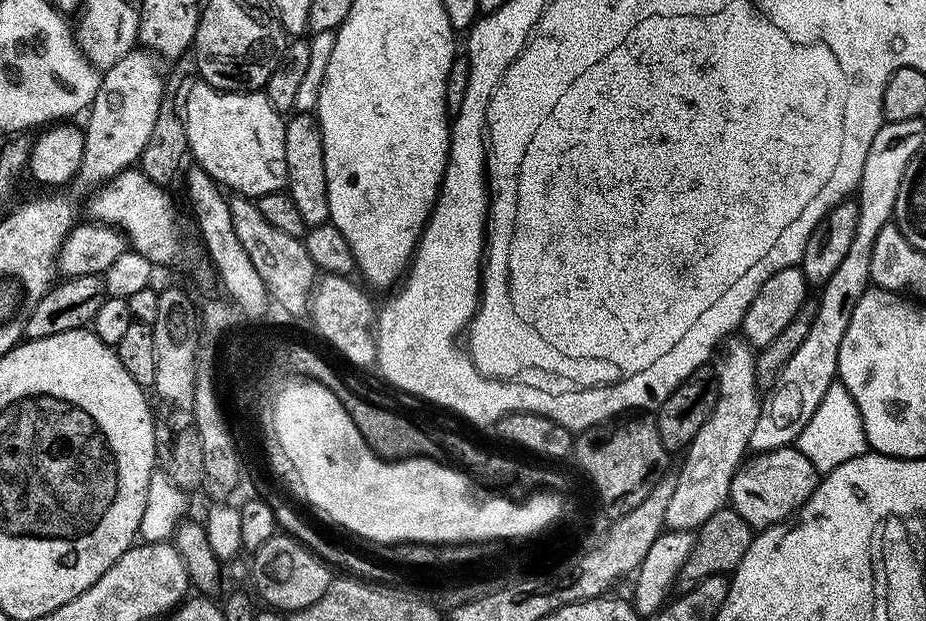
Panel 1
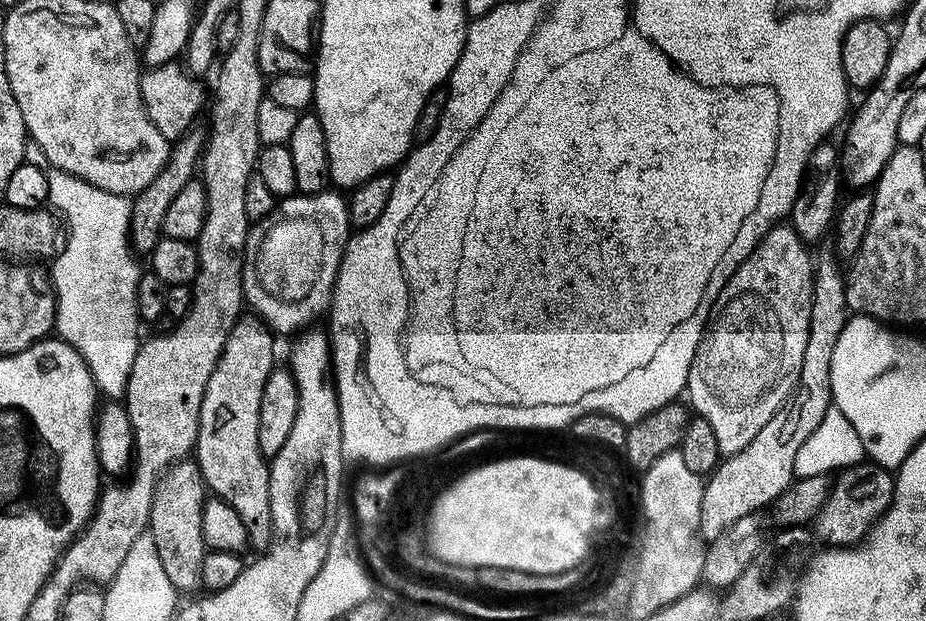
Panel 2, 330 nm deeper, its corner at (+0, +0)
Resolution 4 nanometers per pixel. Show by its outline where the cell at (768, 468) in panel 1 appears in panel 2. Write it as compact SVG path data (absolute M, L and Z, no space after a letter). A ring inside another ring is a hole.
M861 462L843 469L832 480L828 501L816 515L814 521L815 539L817 541L829 540L829 545L832 548L850 548L859 545L888 511L892 504L893 487L893 473L878 464Z

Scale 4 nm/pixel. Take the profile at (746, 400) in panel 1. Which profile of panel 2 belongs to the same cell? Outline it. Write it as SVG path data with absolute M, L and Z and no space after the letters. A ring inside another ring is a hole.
M784 222L777 223L756 243L755 250L742 261L738 270L734 270L712 304L710 319L688 371L686 396L692 399L691 411L699 419L710 422L721 457L733 456L742 446L750 446L750 438L774 418L798 382L810 326L814 275L813 257L808 257L804 248L807 248L805 241L792 227Z

